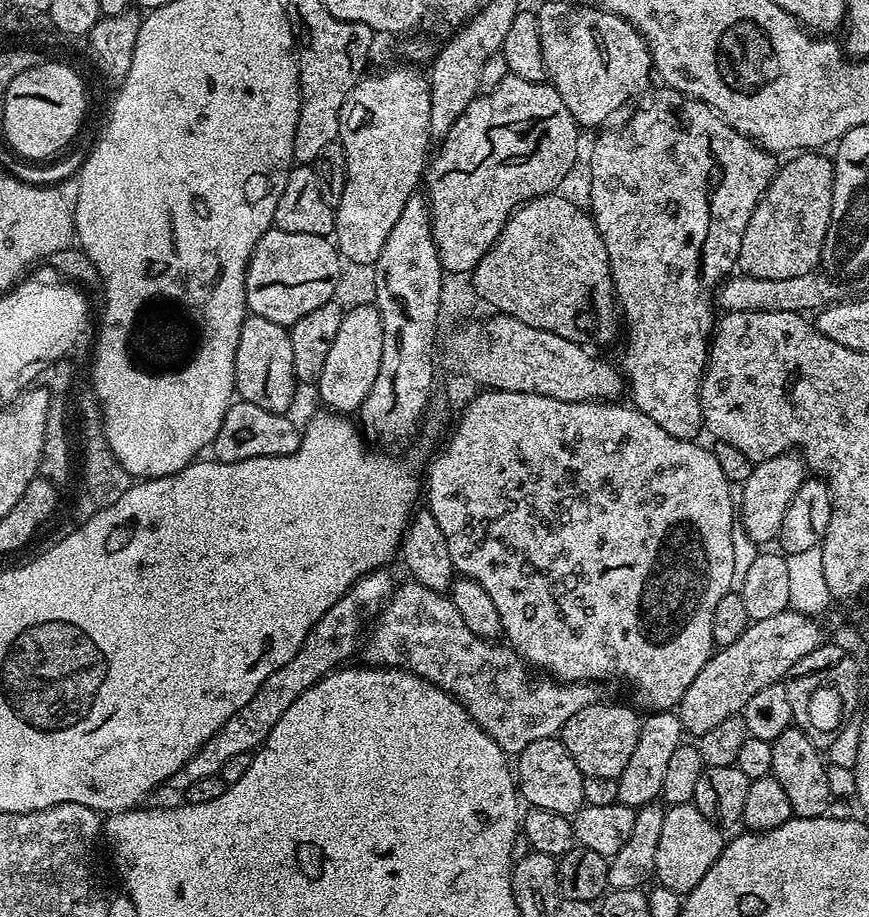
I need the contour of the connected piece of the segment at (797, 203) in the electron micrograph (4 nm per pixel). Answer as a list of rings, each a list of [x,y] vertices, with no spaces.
[[[804,150],[799,154],[793,155],[789,164],[781,163],[775,176],[771,182],[768,183],[768,188],[760,196],[758,206],[754,210],[754,214],[750,214],[750,222],[746,226],[746,234],[742,234],[742,250],[740,251],[740,259],[738,261],[738,268],[745,276],[753,276],[754,278],[798,278],[800,274],[810,274],[817,271],[821,266],[820,259],[826,256],[826,245],[830,240],[830,229],[832,226],[832,187],[834,186],[834,174],[836,169],[833,161],[828,160],[816,150]]]

